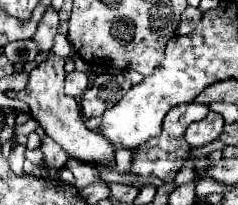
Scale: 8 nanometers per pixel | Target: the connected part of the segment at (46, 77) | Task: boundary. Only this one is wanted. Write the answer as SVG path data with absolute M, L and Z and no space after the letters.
M49 53L47 61L43 61L39 67L35 67L31 71L27 87L23 91L19 91L17 97L23 99L31 107L33 117L39 121L39 125L45 129L45 133L55 143L59 143L71 159L77 159L81 163L91 163L91 165L103 167L107 171L115 169L115 147L109 145L107 137L103 137L97 131L89 131L85 127L77 101L73 97L65 95L65 91L63 91L63 81L65 81L63 59Z

